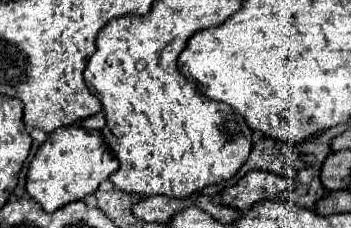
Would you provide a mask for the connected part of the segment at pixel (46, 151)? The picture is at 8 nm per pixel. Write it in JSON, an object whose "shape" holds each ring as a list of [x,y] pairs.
{"shape":[[[63,126],[53,130],[33,156],[27,170],[25,190],[45,212],[53,212],[69,202],[83,200],[87,194],[93,194],[99,184],[107,180],[109,174],[113,174],[117,168],[117,158],[97,130]]]}

